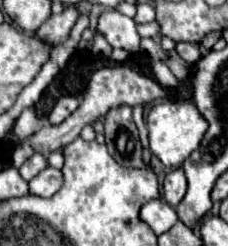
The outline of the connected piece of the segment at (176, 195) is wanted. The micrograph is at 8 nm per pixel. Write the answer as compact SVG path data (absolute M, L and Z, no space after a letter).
M174 169L166 175L164 179L164 185L162 185L162 193L164 193L164 199L176 207L180 203L180 199L184 197L186 193L186 175L182 169Z

